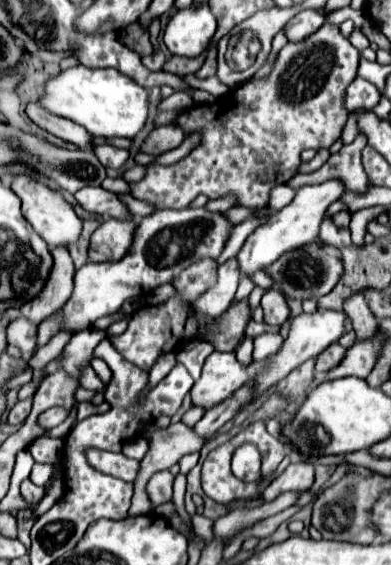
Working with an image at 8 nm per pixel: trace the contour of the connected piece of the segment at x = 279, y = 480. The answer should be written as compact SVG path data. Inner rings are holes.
M291 463L281 475L277 475L263 491L265 501L273 501L277 495L285 491L305 491L313 485L315 471L309 463Z

